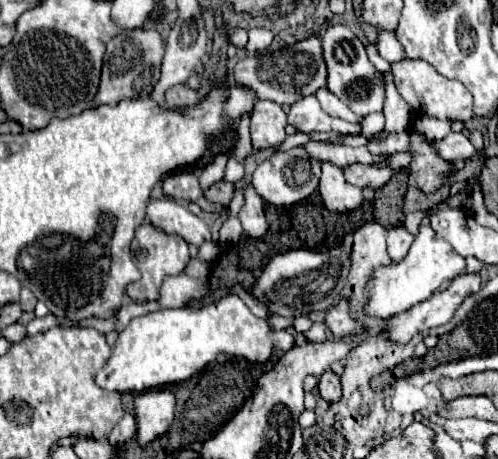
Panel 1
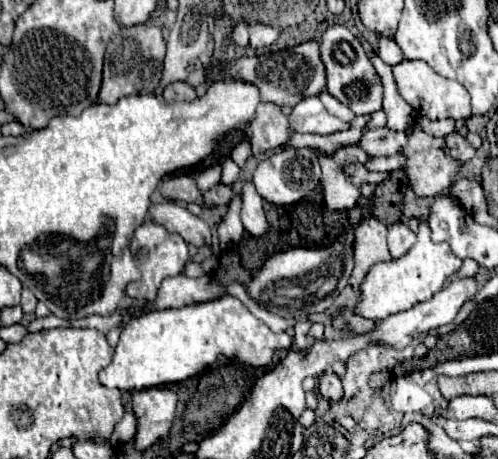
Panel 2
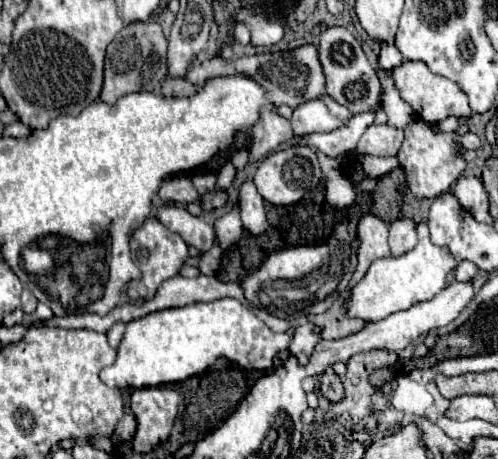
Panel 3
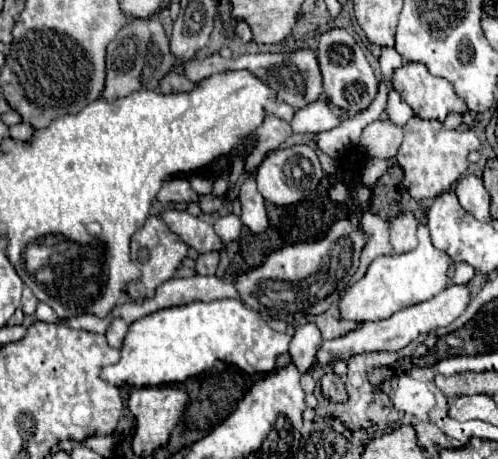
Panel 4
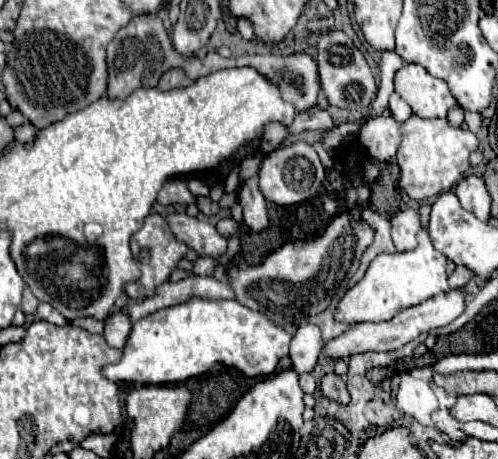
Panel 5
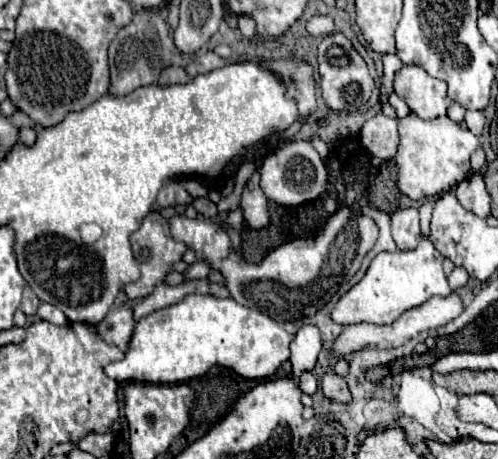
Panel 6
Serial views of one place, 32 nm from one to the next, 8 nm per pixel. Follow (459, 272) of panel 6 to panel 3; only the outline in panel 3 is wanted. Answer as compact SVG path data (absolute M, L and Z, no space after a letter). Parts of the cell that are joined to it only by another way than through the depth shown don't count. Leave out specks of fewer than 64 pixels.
M462 260L460 266L458 266L456 272L454 272L454 278L466 282L466 280L472 280L472 278L476 276L476 272L478 272L476 264L472 264L472 262L468 262L468 260Z

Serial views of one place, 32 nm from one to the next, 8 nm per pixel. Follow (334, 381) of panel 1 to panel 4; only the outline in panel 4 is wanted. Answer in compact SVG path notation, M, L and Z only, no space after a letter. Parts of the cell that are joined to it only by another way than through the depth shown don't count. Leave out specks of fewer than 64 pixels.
M334 372L324 374L322 380L320 380L320 386L322 386L322 394L324 394L328 400L332 400L332 402L346 402L346 400L348 400L344 382L342 382L340 376L336 376Z

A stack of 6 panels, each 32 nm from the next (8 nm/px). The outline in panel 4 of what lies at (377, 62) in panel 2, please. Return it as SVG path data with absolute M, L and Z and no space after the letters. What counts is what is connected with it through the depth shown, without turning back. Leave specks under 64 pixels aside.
M394 88L388 92L386 114L388 114L388 120L392 120L392 124L396 124L396 126L404 126L414 116L412 108L400 98L400 94Z

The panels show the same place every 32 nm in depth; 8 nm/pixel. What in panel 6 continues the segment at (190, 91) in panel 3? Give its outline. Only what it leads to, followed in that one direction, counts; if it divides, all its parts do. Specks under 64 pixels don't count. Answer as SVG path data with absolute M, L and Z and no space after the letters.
M170 66L170 68L166 68L166 70L160 74L158 84L160 84L160 86L172 86L172 84L186 84L188 80L192 80L192 78L184 72L184 68Z

